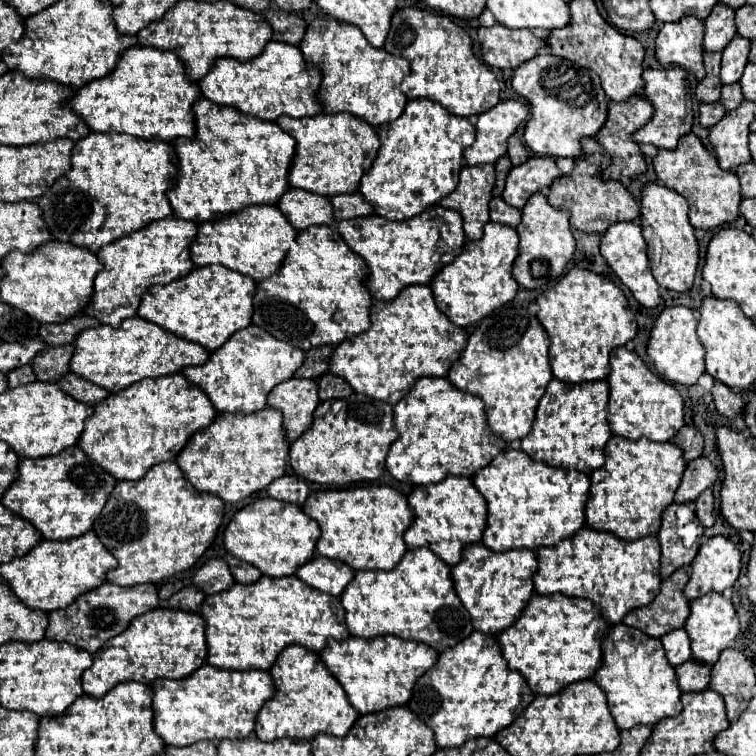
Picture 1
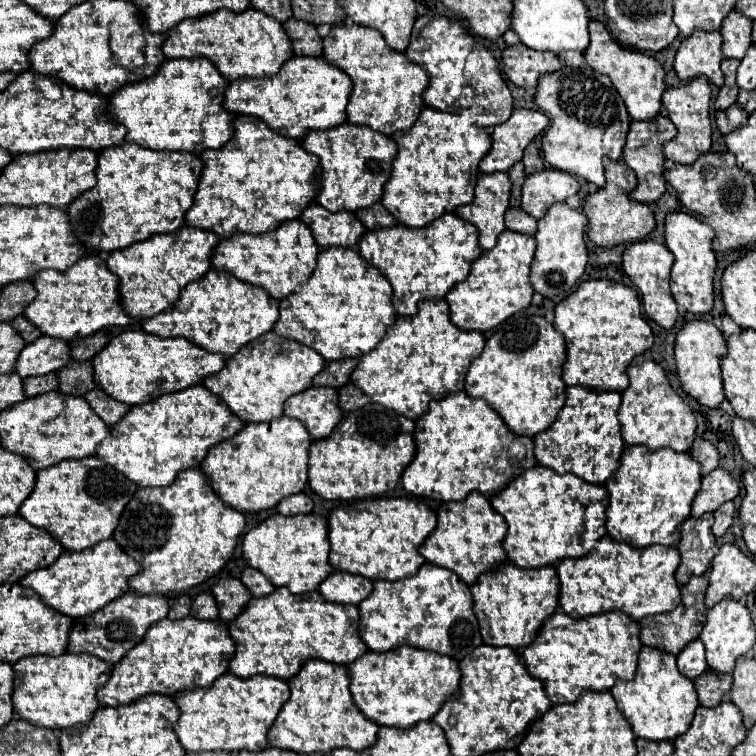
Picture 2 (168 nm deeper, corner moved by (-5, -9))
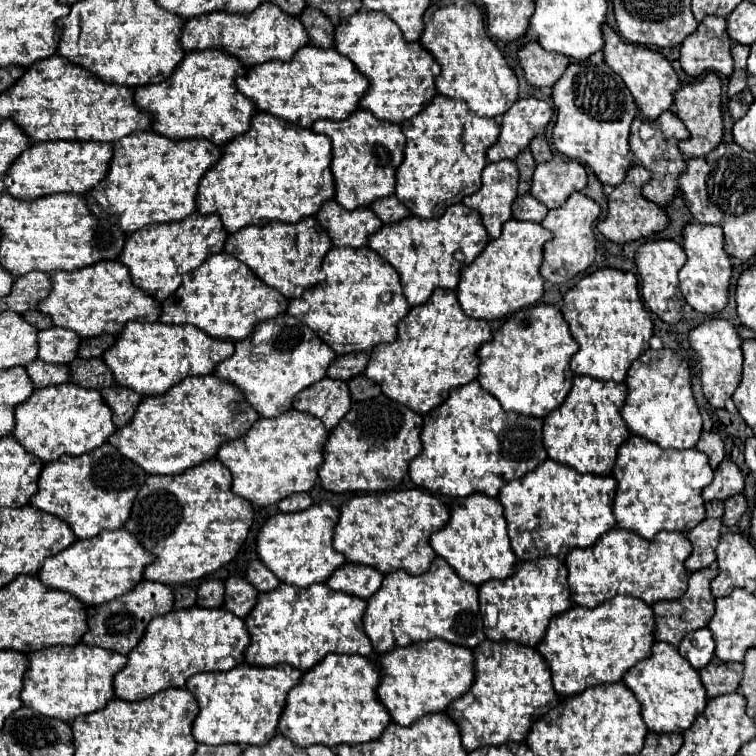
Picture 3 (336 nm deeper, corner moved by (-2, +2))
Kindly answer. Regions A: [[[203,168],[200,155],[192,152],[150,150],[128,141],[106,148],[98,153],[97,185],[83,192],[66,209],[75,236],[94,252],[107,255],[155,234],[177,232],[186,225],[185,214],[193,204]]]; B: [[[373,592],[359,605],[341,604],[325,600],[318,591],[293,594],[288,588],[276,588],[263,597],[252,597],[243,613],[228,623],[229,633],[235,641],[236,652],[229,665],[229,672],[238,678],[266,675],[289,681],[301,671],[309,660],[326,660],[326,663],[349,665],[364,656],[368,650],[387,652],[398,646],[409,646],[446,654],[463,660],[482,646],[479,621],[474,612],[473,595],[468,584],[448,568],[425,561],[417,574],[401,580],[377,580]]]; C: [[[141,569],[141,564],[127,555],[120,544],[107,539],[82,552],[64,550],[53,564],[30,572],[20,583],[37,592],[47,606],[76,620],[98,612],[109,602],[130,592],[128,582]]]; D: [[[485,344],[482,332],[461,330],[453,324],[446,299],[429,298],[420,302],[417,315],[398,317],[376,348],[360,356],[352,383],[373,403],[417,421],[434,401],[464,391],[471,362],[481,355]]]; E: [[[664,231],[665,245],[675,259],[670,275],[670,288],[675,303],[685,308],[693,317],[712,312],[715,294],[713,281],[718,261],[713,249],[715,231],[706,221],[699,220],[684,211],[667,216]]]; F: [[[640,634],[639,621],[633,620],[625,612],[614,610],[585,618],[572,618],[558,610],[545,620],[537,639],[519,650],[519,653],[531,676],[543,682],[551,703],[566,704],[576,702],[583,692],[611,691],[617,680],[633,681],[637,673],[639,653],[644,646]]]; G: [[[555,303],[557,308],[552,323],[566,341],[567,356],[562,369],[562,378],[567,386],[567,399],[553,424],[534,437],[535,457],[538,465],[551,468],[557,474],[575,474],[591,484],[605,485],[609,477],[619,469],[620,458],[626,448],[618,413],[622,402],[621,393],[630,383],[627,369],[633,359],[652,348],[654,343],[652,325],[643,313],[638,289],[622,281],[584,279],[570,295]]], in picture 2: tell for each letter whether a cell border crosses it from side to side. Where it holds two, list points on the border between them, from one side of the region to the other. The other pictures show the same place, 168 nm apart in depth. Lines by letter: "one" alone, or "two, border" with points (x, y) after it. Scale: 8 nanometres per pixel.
A: one
B: two, border (358, 605), (358, 632), (362, 641), (369, 649)
C: one
D: one
E: one
F: one
G: two, border (567, 387), (570, 385), (580, 385), (595, 389), (618, 391), (620, 393)

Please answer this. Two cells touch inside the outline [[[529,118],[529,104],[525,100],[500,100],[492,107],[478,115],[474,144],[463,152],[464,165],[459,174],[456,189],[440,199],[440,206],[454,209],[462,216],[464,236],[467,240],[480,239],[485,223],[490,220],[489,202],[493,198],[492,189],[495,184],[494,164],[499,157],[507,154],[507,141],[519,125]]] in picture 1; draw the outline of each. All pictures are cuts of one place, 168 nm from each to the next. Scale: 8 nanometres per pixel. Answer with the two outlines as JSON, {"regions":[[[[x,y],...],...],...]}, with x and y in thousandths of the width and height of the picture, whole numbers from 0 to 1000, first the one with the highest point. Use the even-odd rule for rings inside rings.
{"regions":[[[[661,132],[655,142],[651,142],[632,152],[630,160],[630,180],[627,190],[622,192],[612,201],[612,214],[618,220],[639,217],[655,217],[664,205],[671,204],[671,187],[687,165],[700,156],[700,138],[694,132]]],[[[653,217],[612,218],[603,250],[582,263],[582,272],[601,276],[611,286],[618,317],[635,316],[642,295],[648,291],[647,267],[655,243]]]]}

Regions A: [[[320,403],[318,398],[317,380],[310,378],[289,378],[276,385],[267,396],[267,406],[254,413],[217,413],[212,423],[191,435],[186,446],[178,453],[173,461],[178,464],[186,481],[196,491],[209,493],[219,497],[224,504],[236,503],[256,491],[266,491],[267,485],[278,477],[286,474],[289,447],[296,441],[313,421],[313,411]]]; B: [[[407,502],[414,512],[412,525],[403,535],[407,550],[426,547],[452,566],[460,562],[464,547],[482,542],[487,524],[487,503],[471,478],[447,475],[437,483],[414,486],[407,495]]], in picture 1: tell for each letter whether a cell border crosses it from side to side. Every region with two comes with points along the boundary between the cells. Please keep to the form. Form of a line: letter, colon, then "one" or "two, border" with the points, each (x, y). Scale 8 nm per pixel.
A: two, border (267, 406), (275, 408), (281, 416), (281, 429), (284, 439), (289, 444)
B: one

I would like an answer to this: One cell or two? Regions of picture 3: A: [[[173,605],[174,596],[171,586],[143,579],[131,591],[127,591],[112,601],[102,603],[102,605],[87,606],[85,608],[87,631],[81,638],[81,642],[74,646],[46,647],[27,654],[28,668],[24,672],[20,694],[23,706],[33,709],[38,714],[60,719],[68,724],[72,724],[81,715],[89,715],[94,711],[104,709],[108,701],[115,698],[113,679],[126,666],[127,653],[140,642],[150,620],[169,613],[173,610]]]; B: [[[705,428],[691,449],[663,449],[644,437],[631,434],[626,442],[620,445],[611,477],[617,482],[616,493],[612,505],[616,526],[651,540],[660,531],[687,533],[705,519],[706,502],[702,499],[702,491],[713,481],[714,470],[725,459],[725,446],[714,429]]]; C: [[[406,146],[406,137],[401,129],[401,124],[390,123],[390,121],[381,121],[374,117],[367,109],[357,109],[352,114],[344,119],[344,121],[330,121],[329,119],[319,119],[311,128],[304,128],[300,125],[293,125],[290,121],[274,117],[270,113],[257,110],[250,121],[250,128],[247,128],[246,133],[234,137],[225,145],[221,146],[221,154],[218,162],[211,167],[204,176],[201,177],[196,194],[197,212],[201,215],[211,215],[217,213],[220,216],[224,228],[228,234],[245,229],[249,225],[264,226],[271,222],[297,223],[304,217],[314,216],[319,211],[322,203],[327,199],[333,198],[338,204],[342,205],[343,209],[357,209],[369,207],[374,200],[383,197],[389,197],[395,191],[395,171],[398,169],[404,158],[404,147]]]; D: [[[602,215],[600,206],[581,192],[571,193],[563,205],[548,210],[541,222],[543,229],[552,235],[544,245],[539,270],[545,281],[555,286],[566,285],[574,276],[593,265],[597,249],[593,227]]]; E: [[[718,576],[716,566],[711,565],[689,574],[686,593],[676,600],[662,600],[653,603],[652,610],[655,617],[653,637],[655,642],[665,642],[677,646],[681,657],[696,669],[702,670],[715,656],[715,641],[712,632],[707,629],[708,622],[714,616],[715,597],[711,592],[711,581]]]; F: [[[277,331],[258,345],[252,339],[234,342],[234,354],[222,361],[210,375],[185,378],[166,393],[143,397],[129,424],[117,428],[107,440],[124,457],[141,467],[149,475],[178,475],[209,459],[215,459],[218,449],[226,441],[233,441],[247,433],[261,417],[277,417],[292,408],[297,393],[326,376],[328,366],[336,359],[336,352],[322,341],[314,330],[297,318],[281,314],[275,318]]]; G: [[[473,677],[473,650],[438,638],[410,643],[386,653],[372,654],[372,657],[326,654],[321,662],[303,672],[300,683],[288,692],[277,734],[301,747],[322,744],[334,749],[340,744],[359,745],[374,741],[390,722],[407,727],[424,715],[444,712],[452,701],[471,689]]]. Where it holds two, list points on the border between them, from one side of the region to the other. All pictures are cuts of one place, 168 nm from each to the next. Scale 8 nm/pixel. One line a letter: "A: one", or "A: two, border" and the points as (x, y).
A: two, border (80, 642), (101, 646), (126, 655)
B: two, border (694, 448), (697, 448), (708, 458), (708, 464), (713, 470)
C: two, border (311, 128), (314, 132), (325, 135), (330, 142), (329, 169), (333, 180), (333, 197)
D: one
E: two, border (706, 627), (691, 630), (677, 646)
F: two, border (212, 374), (233, 384), (244, 396), (245, 400), (261, 415)
G: two, border (372, 657), (378, 669), (375, 695), (391, 721)

